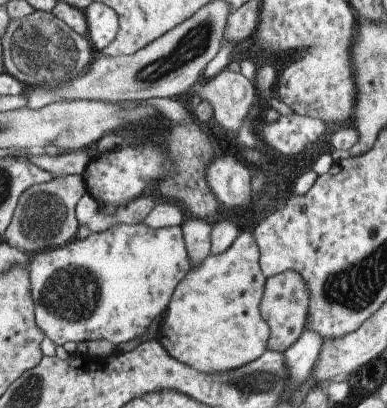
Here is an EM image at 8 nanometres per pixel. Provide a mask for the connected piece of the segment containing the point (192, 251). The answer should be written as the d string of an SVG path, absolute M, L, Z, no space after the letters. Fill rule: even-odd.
M200 218L188 219L181 224L183 237L185 241L186 251L190 257L190 270L194 271L198 265L202 265L202 261L211 254L211 231L212 225L206 223Z

